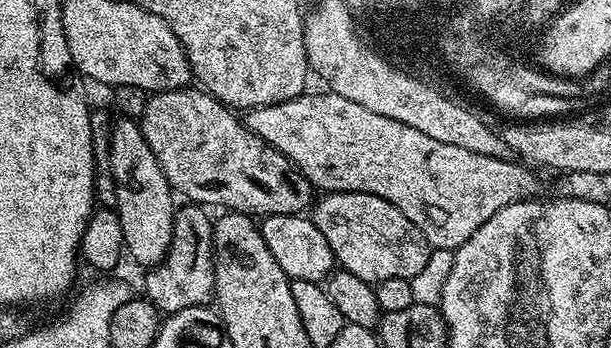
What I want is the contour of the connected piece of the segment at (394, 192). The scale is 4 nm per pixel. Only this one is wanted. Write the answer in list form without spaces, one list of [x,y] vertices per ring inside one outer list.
[[[305,93],[285,103],[251,108],[247,115],[247,127],[283,153],[308,178],[313,188],[320,190],[321,187],[324,193],[357,191],[390,201],[394,209],[401,211],[423,233],[432,249],[455,252],[479,227],[486,225],[494,213],[511,203],[533,198],[532,175],[523,162],[511,163],[512,159],[508,157],[482,156],[469,149],[436,141],[418,133],[418,129],[410,125],[402,125],[402,121],[382,117],[382,113],[370,113],[370,109],[362,109],[362,105],[341,95]]]

